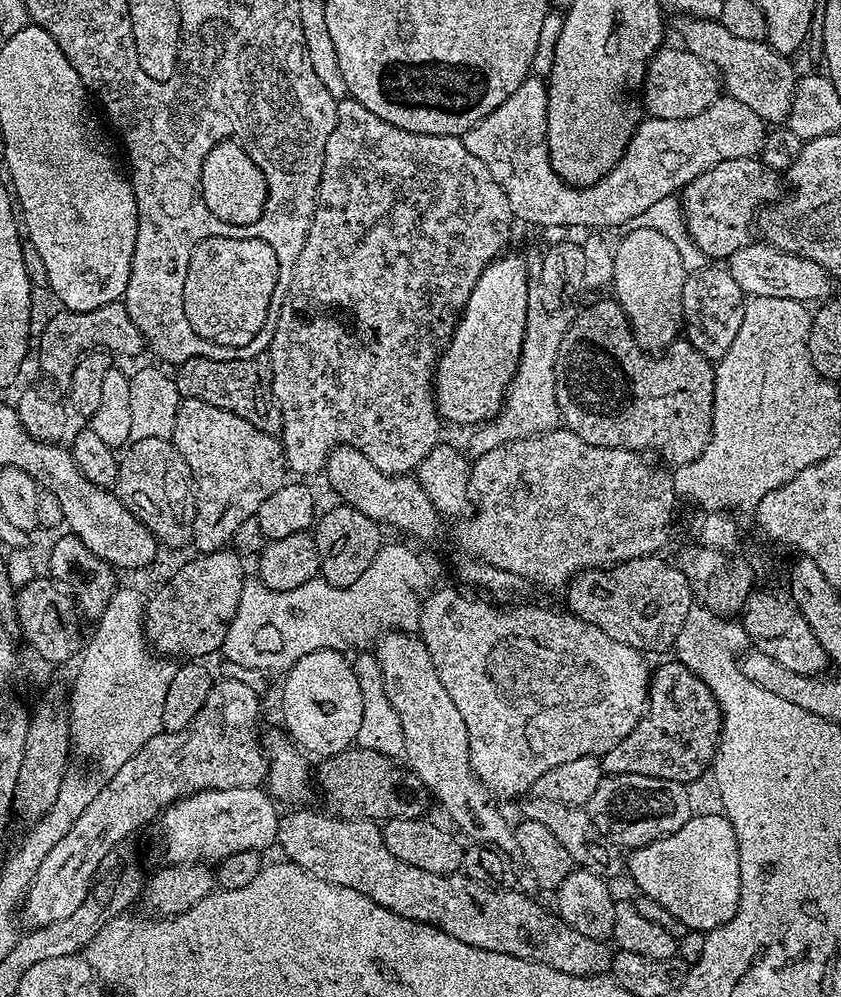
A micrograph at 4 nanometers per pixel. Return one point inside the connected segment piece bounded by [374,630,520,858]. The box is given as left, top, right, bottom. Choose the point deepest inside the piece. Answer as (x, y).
(436, 751)

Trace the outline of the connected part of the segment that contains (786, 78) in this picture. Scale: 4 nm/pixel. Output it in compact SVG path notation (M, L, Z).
M684 16L681 21L683 47L718 73L727 95L742 102L742 106L750 106L750 110L754 110L754 114L769 125L780 126L787 121L798 79L798 72L792 69L793 61L789 57L775 52L767 42L746 42L746 38L734 38L734 34L730 34L730 30L726 30L719 20Z

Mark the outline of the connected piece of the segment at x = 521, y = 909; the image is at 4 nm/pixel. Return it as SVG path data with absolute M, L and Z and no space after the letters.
M300 808L297 812L283 813L276 831L276 844L288 855L285 857L302 870L314 874L314 878L358 890L366 894L366 898L378 902L378 906L402 918L414 920L417 924L433 924L446 934L458 938L458 942L466 942L482 950L494 950L523 960L534 960L575 976L598 976L611 969L613 949L607 948L609 945L605 941L586 938L586 934L574 930L574 926L570 926L555 911L547 912L538 901L531 900L520 892L508 892L512 890L504 886L479 884L474 878L465 876L463 871L443 876L430 874L430 870L422 870L419 866L410 866L410 862L402 862L402 858L396 858L388 849L381 825L377 821L345 818L324 812Z

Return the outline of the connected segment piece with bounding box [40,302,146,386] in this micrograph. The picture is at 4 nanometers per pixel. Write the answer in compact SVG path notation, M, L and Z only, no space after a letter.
M123 302L98 306L98 310L85 312L59 311L44 324L44 333L40 336L40 368L60 386L67 386L71 382L74 368L90 346L103 345L100 344L103 340L120 340L120 352L124 356L136 356L140 351L145 351L144 336L138 326L134 326Z

